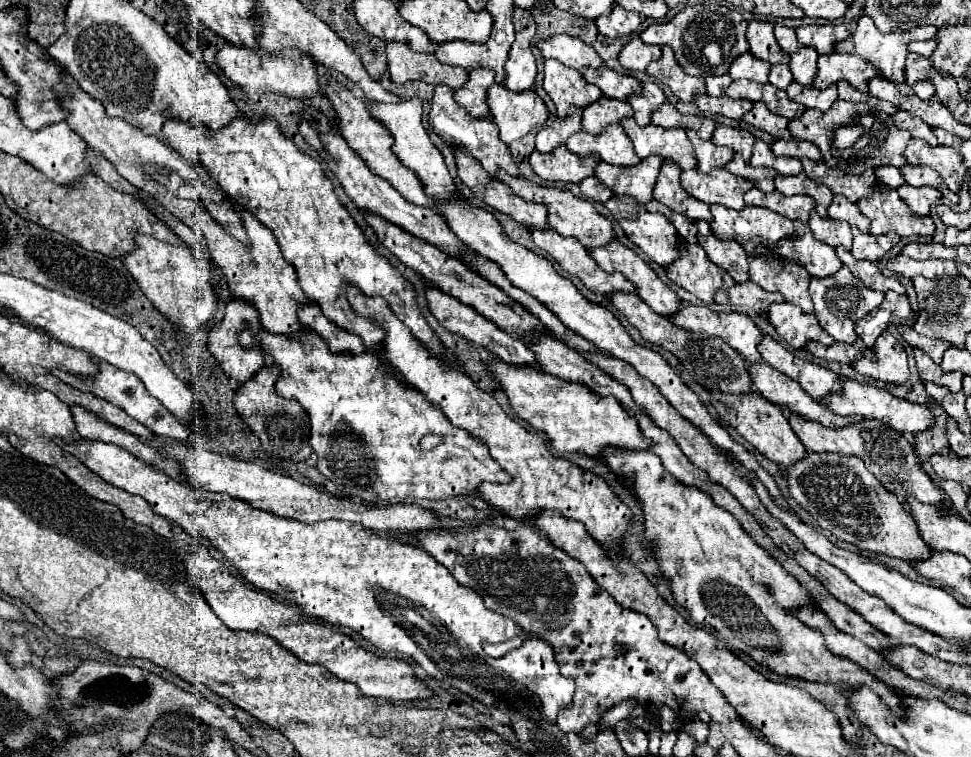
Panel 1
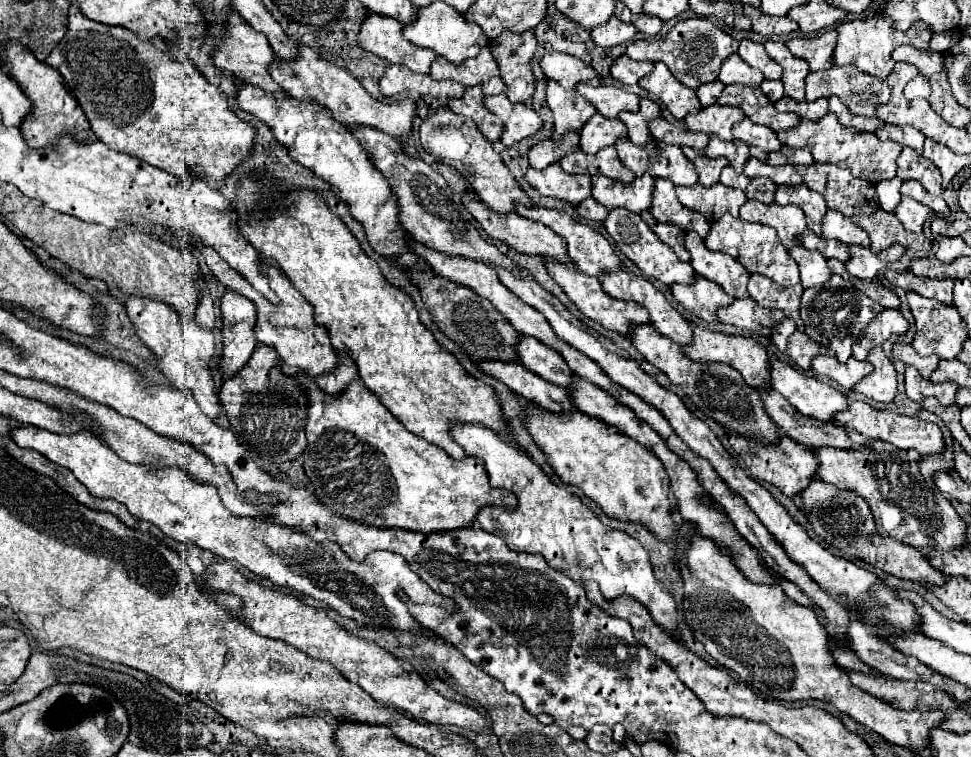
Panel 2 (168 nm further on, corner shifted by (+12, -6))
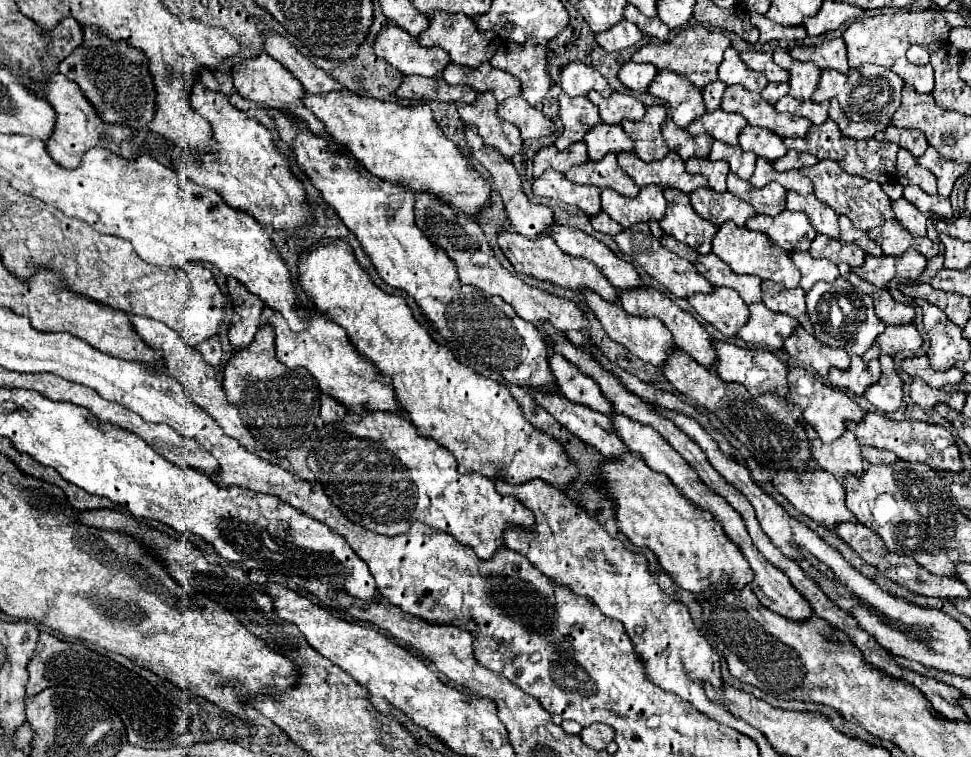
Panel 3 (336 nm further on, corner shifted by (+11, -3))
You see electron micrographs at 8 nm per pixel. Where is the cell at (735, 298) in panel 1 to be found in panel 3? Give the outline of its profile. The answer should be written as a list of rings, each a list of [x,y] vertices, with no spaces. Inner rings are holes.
[[[754,303],[750,305],[750,319],[738,331],[738,337],[750,345],[782,349],[794,327],[798,327],[798,321],[794,317],[786,313],[774,313],[764,303]]]

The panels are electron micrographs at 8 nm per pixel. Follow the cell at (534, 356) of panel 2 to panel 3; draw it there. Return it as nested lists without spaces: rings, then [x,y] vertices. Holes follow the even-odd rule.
[[[552,355],[552,357],[548,357],[548,361],[550,361],[550,369],[556,377],[558,389],[566,399],[570,399],[572,403],[586,405],[604,415],[614,413],[612,401],[608,401],[600,393],[600,387],[592,377],[586,377],[586,373],[580,373],[580,369],[576,365],[572,365],[570,361],[566,361],[566,357],[562,357],[562,355]]]

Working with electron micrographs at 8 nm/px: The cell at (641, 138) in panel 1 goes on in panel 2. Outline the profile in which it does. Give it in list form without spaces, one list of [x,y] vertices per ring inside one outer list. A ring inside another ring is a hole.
[[[621,138],[615,144],[619,152],[619,160],[625,168],[633,170],[635,176],[649,172],[653,178],[665,178],[673,184],[697,184],[697,172],[693,162],[685,158],[681,146],[675,144],[661,144],[659,140],[649,138],[649,142],[637,148],[631,140]]]

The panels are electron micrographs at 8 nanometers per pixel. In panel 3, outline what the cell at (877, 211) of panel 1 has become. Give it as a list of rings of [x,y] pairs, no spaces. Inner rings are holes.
[[[890,219],[884,225],[872,229],[868,237],[882,247],[884,255],[896,257],[896,255],[904,255],[908,249],[916,249],[926,259],[930,259],[938,253],[938,243],[930,241],[928,237],[912,237],[910,233],[906,233],[906,229],[902,229],[902,225],[898,225],[896,219]]]

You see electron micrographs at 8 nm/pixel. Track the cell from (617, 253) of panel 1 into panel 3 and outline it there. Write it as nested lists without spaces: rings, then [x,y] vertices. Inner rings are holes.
[[[648,287],[636,289],[636,291],[626,291],[626,293],[620,293],[620,305],[630,315],[660,319],[666,325],[666,329],[674,335],[674,343],[676,343],[678,349],[682,349],[684,353],[688,353],[698,365],[702,365],[706,369],[714,367],[714,363],[716,363],[716,349],[712,347],[712,339],[706,333],[706,329],[688,311],[680,309],[678,305],[674,305],[664,293],[660,293],[656,289],[648,289]]]

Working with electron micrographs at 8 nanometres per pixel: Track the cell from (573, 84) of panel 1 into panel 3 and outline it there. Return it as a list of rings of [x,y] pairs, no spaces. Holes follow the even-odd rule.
[[[560,93],[560,119],[564,123],[562,135],[556,139],[556,147],[562,151],[568,145],[582,141],[584,135],[600,123],[598,107],[586,97],[568,97]]]

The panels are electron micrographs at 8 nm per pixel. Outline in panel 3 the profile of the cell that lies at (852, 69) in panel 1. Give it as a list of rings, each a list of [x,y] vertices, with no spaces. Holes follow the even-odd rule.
[[[860,65],[856,69],[850,69],[848,73],[824,69],[812,99],[816,103],[838,99],[842,111],[846,113],[846,117],[850,117],[850,121],[874,121],[890,125],[890,117],[902,103],[902,85],[904,81],[896,73],[878,65]]]

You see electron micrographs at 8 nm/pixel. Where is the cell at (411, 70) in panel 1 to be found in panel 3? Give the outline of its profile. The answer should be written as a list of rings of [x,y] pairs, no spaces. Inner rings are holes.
[[[404,77],[398,93],[400,99],[416,99],[416,101],[448,101],[448,103],[472,103],[478,93],[470,87],[454,87],[442,79],[426,79],[426,77]]]

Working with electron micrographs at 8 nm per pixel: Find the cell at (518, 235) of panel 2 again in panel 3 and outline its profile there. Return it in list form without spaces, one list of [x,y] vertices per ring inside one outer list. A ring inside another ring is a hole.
[[[502,233],[498,237],[498,243],[500,243],[506,259],[514,265],[514,269],[518,273],[524,273],[528,277],[536,277],[542,281],[550,281],[550,283],[554,283],[562,289],[570,289],[574,293],[590,289],[590,291],[598,293],[602,299],[606,299],[610,303],[618,303],[618,291],[606,281],[606,277],[598,271],[598,267],[594,263],[562,253],[562,249],[548,235],[542,235],[536,241],[530,241],[518,233]]]

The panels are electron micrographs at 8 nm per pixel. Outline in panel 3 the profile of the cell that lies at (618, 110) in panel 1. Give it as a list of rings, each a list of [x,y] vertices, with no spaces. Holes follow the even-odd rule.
[[[600,123],[584,137],[584,141],[588,145],[588,157],[592,161],[600,161],[606,153],[618,155],[618,153],[634,151],[634,143],[630,141],[630,137],[626,137],[620,125]]]

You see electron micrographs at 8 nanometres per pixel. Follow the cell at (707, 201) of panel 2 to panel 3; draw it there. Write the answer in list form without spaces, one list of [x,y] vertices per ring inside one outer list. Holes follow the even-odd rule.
[[[710,187],[696,189],[690,195],[690,203],[702,219],[706,219],[718,227],[724,221],[734,221],[738,227],[744,227],[746,219],[756,215],[754,209],[746,201],[734,197],[728,191],[726,193],[714,193]]]

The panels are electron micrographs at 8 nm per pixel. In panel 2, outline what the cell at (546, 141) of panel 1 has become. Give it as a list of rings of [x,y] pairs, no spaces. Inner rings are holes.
[[[569,132],[569,136],[565,136],[565,140],[543,140],[535,146],[531,146],[529,150],[529,164],[537,170],[547,168],[553,162],[559,162],[565,154],[571,154],[579,150],[579,134],[577,132]]]

